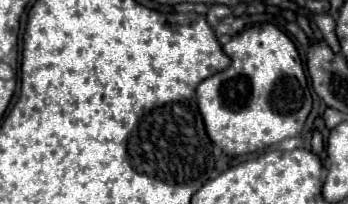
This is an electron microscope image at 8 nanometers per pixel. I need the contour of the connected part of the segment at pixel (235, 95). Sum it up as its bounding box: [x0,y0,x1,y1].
[196,23,312,155]

